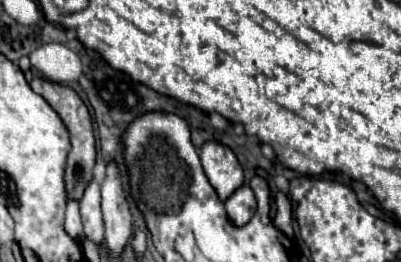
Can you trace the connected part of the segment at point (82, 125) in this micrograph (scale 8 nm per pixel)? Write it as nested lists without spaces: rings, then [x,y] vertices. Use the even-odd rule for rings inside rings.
[[[32,79],[30,87],[34,93],[38,93],[40,97],[44,97],[48,101],[48,105],[60,115],[60,119],[64,121],[68,133],[70,133],[70,153],[66,159],[66,169],[64,169],[64,185],[66,185],[66,201],[80,201],[86,187],[92,181],[92,169],[94,169],[94,161],[96,161],[96,141],[94,141],[94,131],[92,131],[92,119],[88,113],[88,107],[84,105],[84,101],[70,89],[64,85],[54,85],[52,81],[46,79]]]

